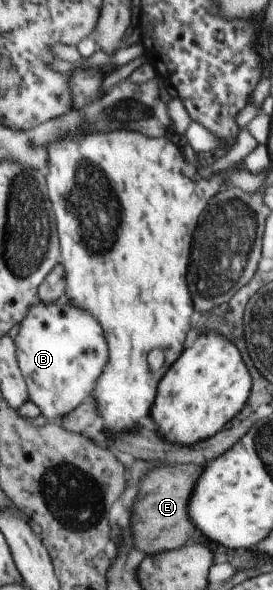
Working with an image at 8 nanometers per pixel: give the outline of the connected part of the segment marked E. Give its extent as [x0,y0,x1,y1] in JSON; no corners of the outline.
[128,464,203,555]

